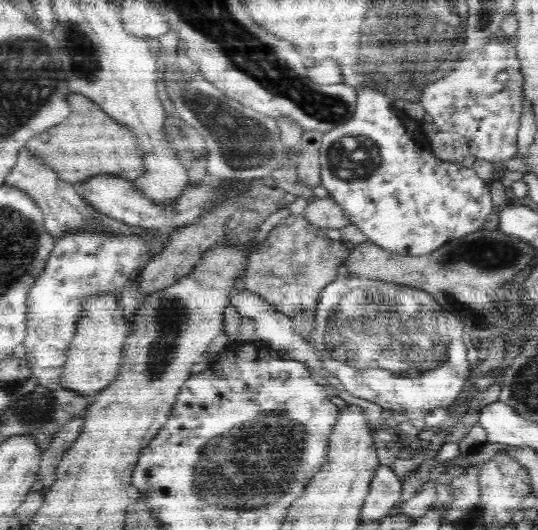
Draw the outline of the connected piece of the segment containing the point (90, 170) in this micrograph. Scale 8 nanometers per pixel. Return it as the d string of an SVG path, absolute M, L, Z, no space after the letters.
M71 93L67 100L71 111L65 121L27 142L25 147L32 156L47 164L59 180L71 184L107 174L131 180L141 177L144 174L144 158L132 130L115 122L95 102L81 94Z

